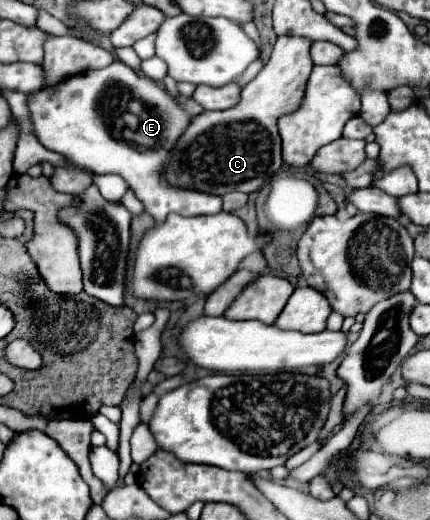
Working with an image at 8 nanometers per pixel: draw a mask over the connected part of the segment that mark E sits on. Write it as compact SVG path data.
M123 61L105 69L85 71L55 87L29 95L29 113L35 135L49 151L61 153L71 163L97 175L119 173L145 205L145 211L163 223L169 213L185 217L215 215L221 211L221 197L199 191L173 189L159 183L161 163L189 123L189 115L155 81L137 75Z

